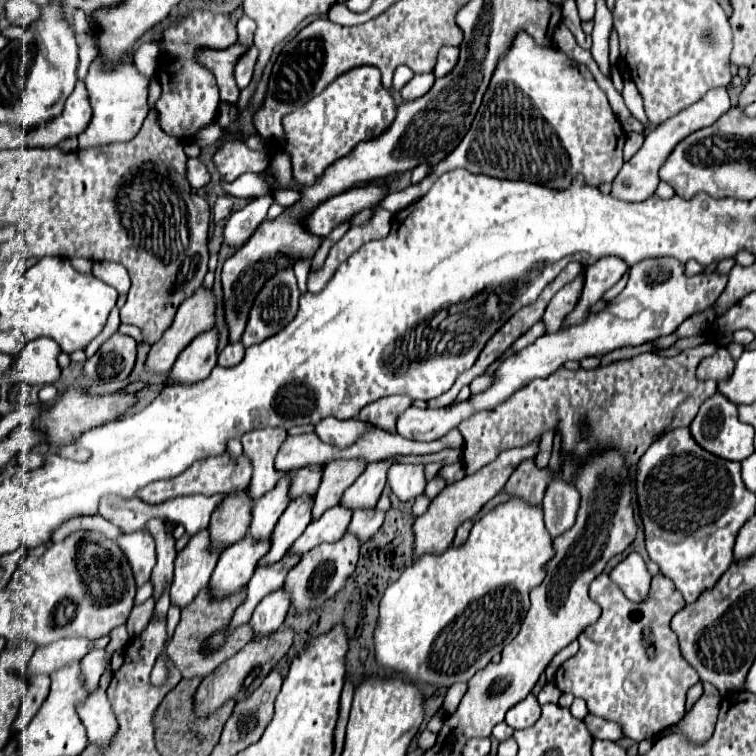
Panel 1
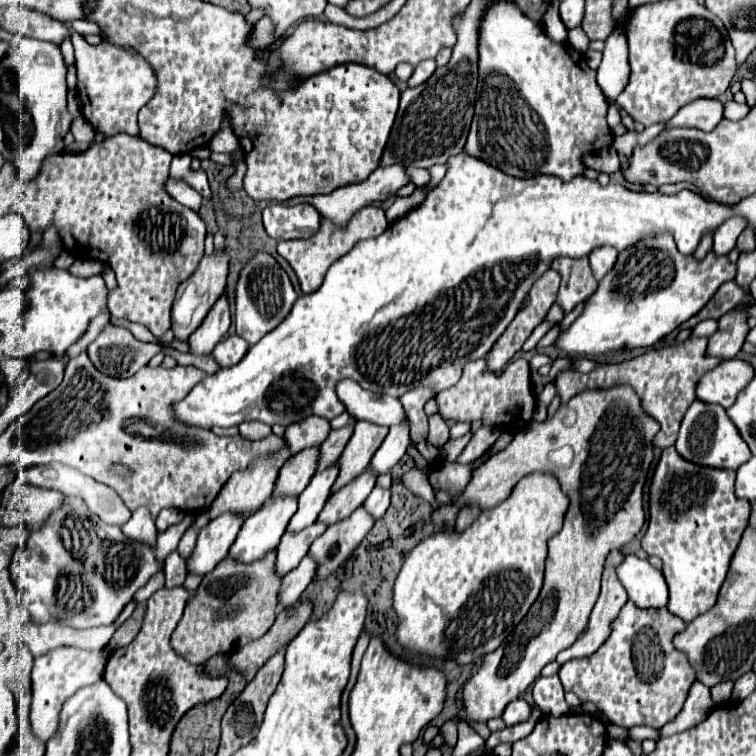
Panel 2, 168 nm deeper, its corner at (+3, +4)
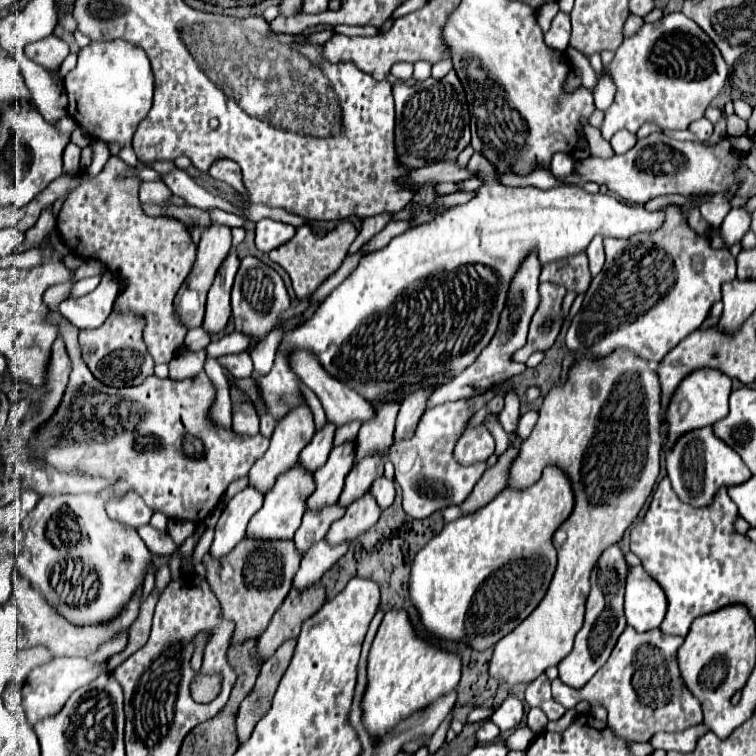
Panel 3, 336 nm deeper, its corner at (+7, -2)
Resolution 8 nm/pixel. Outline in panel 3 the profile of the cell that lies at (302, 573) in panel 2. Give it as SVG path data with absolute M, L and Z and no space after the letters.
M322 538L314 546L310 546L310 550L304 554L300 570L294 578L294 586L302 590L302 586L310 586L310 584L318 582L324 576L324 572L328 568L332 568L346 554L348 546L350 546L348 542L330 546L330 542L326 542L326 538Z

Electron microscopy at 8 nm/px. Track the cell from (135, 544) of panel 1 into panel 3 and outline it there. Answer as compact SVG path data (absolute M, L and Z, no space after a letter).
M130 490L124 496L110 496L106 500L106 512L110 518L114 518L130 528L148 524L150 516L152 516L152 510L144 504L144 500Z

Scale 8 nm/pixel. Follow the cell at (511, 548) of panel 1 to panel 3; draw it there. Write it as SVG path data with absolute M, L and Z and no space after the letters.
M546 466L542 478L524 488L504 488L484 508L464 514L444 524L442 532L432 538L414 558L410 576L410 598L420 612L428 632L442 640L460 640L474 650L486 650L526 620L544 598L556 570L556 548L552 534L572 514L574 492L570 478L558 466Z

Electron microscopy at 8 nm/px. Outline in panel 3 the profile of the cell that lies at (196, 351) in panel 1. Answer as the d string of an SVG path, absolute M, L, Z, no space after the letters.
M232 250L226 256L226 262L220 266L210 290L208 290L208 302L206 302L206 316L202 328L208 334L218 334L224 330L230 318L230 288L236 276L236 270L240 266L240 260L236 252Z

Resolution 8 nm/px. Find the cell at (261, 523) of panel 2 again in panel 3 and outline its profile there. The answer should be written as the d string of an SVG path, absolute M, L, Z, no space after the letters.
M296 462L290 470L286 470L284 474L278 476L274 488L266 494L264 498L264 506L252 516L250 524L248 524L248 532L246 536L250 538L268 538L268 540L278 540L278 538L292 538L300 526L300 520L306 512L306 498L314 492L314 478L312 472L306 470L300 462Z

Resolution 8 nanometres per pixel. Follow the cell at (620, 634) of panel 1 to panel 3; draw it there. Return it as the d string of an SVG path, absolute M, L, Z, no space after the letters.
M626 626L618 638L606 666L580 690L564 686L560 678L552 682L552 696L564 708L574 708L580 700L602 704L608 712L608 724L618 736L634 742L648 742L656 732L680 732L702 722L700 702L688 692L682 682L676 652L684 638L666 636L658 628L638 634Z

